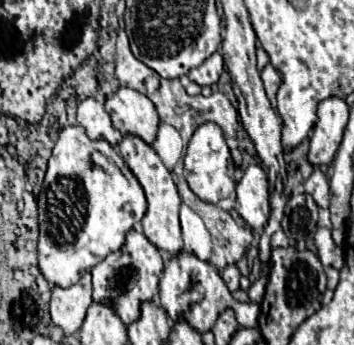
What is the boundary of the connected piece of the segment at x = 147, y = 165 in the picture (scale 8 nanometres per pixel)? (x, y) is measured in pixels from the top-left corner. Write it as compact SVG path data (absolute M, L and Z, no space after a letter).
M126 134L122 138L122 142L118 144L118 152L120 156L126 160L128 168L132 170L132 174L138 178L140 186L146 192L146 200L148 200L148 210L142 218L142 226L144 226L144 236L158 248L170 252L170 254L178 254L182 248L182 232L180 232L180 220L178 220L178 208L180 208L180 196L176 190L176 184L172 182L172 174L170 170L164 166L164 162L160 160L160 156L156 154L156 150L146 144L142 138L136 138L134 134Z

